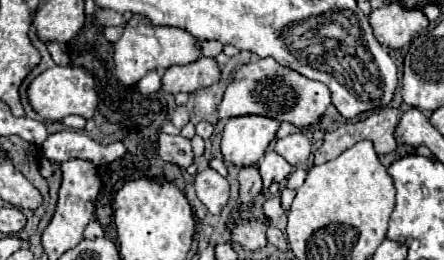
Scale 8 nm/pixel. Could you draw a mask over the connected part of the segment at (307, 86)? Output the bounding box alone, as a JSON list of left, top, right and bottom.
[218,59,330,127]

